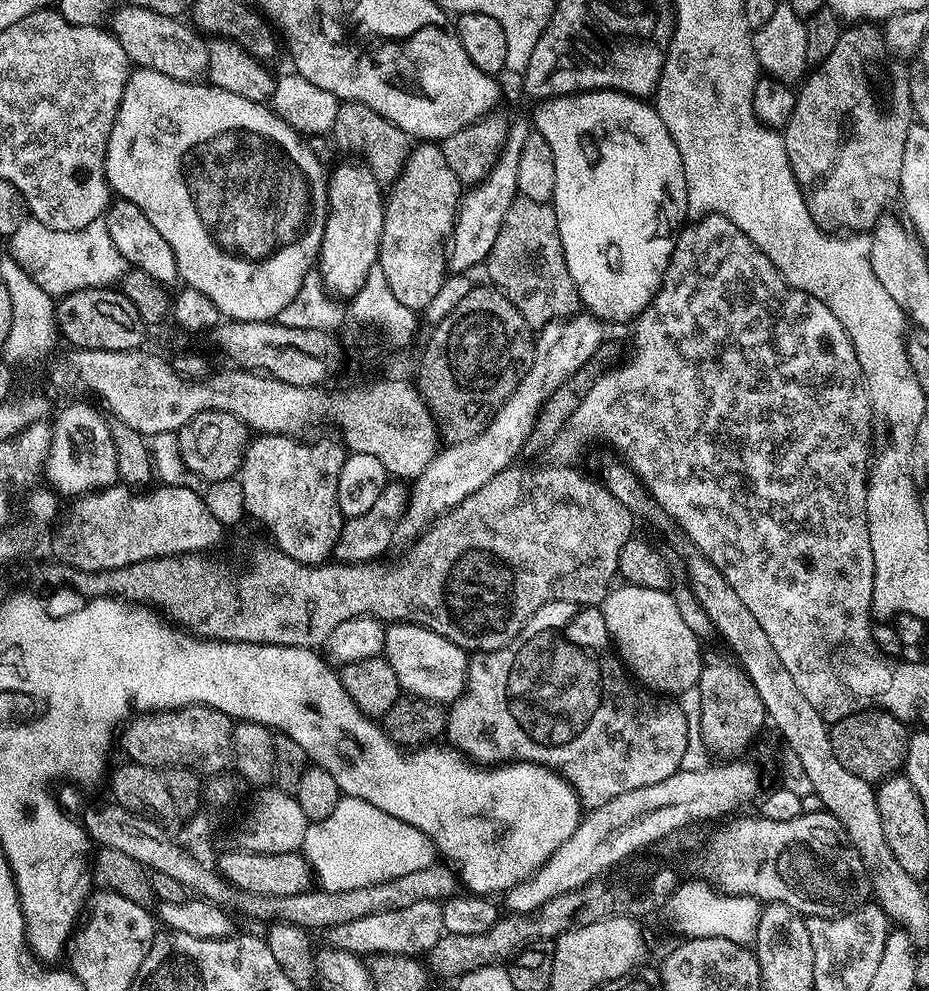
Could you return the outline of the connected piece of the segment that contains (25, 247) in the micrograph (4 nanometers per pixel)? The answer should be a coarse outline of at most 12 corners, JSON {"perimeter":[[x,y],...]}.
{"perimeter":[[26,218],[11,259],[46,294],[123,281],[102,218],[73,232]]}

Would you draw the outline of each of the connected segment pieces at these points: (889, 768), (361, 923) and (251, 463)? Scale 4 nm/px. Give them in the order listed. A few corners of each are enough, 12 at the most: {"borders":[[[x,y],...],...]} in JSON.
{"borders":[[[855,712],[830,731],[850,774],[903,769],[910,732],[888,712]],[[435,900],[331,929],[361,958],[426,954],[445,935]],[[260,434],[238,473],[275,547],[320,566],[345,522],[339,439]]]}

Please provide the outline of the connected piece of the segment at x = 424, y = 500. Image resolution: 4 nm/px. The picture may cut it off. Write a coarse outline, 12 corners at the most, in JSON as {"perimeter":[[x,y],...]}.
{"perimeter":[[577,314],[539,329],[534,358],[485,428],[411,481],[394,541],[513,467],[542,402],[600,345]]}

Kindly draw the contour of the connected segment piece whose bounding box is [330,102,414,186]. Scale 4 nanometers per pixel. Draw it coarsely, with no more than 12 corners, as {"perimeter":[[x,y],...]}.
{"perimeter":[[370,106],[337,107],[331,139],[396,183],[414,144]]}

